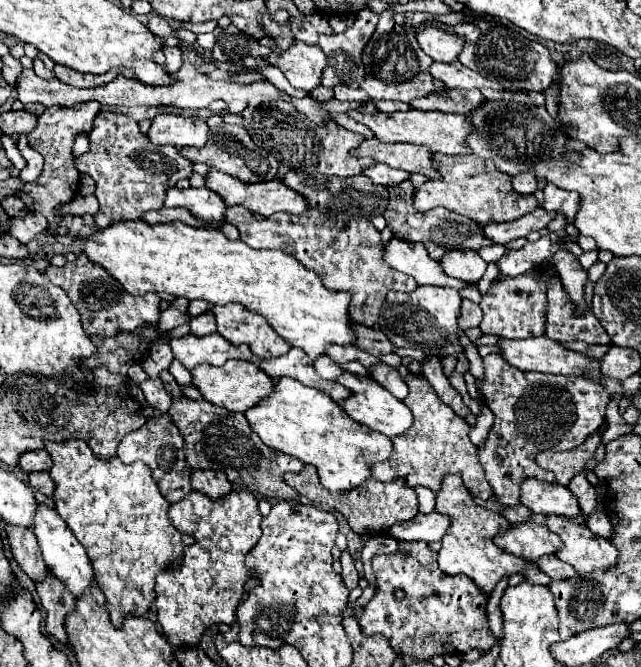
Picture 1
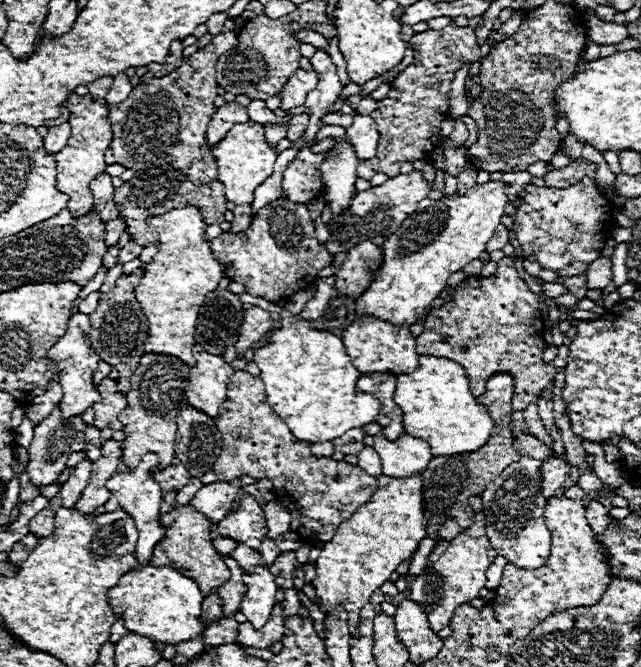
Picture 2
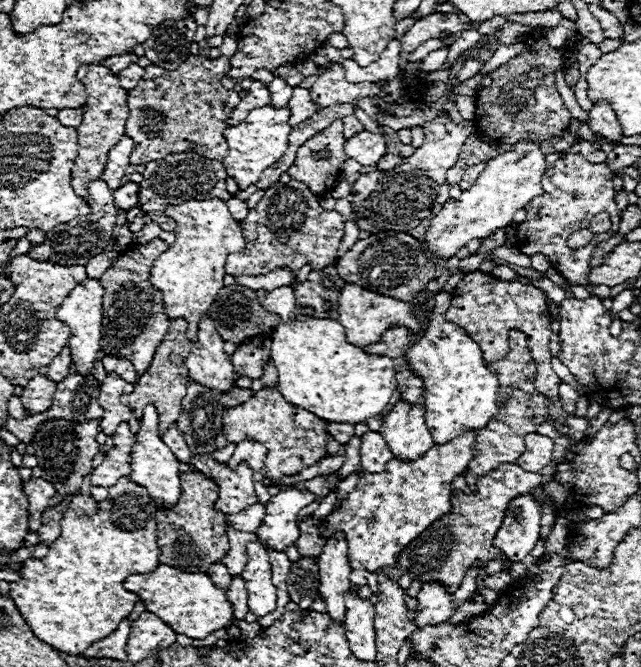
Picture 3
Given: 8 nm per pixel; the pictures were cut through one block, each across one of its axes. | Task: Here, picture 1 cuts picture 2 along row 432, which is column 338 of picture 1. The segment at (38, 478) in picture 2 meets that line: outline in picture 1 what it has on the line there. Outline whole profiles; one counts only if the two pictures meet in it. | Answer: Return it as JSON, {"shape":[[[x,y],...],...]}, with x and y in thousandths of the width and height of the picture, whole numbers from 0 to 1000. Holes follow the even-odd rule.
{"shape":[[[562,15],[555,21],[552,36],[540,48],[515,51],[515,54],[505,54],[505,51],[496,54],[496,69],[505,75],[505,81],[512,87],[512,96],[509,96],[509,102],[502,108],[502,129],[505,132],[518,132],[524,126],[540,126],[546,132],[555,132],[559,123],[565,123],[571,108],[565,105],[565,90],[562,87],[565,87],[565,75],[568,75],[571,63],[577,60],[577,54],[587,45],[587,36],[590,36],[590,24],[583,18]]]}

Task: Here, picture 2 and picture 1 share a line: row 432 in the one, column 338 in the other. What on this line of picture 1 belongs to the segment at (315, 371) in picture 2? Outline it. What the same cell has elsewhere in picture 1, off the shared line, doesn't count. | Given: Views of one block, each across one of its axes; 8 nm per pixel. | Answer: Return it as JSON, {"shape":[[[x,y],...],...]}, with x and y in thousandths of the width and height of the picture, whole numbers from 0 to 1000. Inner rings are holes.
{"shape":[[[187,330],[175,333],[168,342],[147,348],[144,354],[128,357],[128,381],[147,393],[156,396],[178,420],[184,420],[193,435],[206,444],[222,444],[231,438],[262,438],[268,444],[287,444],[293,450],[315,447],[328,456],[353,456],[353,453],[371,453],[384,465],[399,468],[421,483],[421,489],[452,516],[462,522],[471,522],[487,540],[493,540],[499,531],[505,531],[512,516],[552,516],[552,495],[546,489],[543,477],[543,456],[546,441],[543,438],[518,438],[509,435],[499,423],[499,417],[471,399],[452,381],[434,375],[396,375],[378,360],[356,360],[343,345],[331,342],[303,342],[284,333],[265,333],[265,336],[243,336],[234,339],[225,330]]]}

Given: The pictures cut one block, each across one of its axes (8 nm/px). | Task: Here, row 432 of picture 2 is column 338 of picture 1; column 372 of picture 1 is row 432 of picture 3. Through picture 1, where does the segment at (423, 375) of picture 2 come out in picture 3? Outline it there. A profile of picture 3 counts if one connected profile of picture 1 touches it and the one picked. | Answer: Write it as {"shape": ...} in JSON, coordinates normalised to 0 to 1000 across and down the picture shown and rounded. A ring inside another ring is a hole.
{"shape":[[[686,438],[680,444],[680,462],[671,480],[668,498],[633,528],[637,549],[658,567],[665,585],[665,636],[680,666],[696,666],[727,645],[749,645],[777,618],[777,564],[764,558],[752,537],[746,513],[708,483],[696,480],[705,444]]]}

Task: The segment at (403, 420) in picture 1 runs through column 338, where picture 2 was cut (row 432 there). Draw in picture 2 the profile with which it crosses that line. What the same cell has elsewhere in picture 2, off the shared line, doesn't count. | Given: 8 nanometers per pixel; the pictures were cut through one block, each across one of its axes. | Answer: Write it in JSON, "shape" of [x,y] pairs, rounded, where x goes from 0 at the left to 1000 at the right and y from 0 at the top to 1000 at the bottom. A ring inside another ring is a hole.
{"shape":[[[596,645],[583,654],[583,675],[593,681],[596,711],[612,717],[633,717],[646,708],[658,708],[677,687],[665,660],[630,651],[621,660],[608,663]]]}

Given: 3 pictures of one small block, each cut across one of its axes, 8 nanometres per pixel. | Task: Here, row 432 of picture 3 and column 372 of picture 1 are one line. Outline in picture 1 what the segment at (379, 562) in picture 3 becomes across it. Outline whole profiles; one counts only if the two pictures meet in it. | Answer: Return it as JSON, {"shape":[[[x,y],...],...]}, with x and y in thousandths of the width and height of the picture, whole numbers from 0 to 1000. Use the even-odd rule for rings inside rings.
{"shape":[[[637,561],[630,567],[630,573],[637,576],[637,594],[627,603],[643,615],[646,633],[633,648],[612,657],[612,681],[605,690],[577,699],[580,714],[596,723],[627,714],[627,717],[633,717],[633,726],[640,732],[665,729],[674,738],[683,738],[686,720],[693,711],[718,708],[724,729],[730,732],[730,738],[736,744],[764,750],[768,747],[764,726],[758,723],[755,705],[746,693],[743,669],[730,657],[733,639],[699,606],[693,606],[680,594],[677,582],[668,576],[665,567],[658,567],[658,561]],[[705,627],[711,627],[711,630],[705,630]]]}

